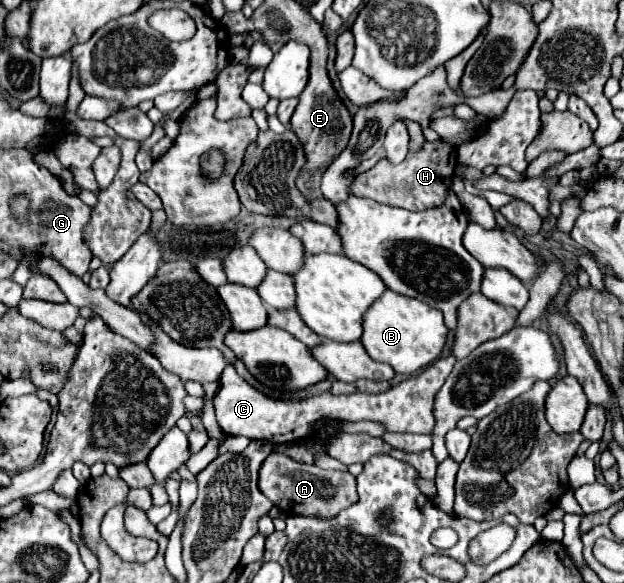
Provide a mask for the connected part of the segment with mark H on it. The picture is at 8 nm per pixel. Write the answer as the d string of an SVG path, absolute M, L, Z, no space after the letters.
M426 141L424 149L418 153L408 153L400 165L390 165L388 159L380 159L372 169L356 175L350 185L352 195L364 197L364 193L374 193L378 203L402 207L406 211L426 211L442 205L442 197L450 189L454 177L456 157L454 147L446 141L430 143Z

